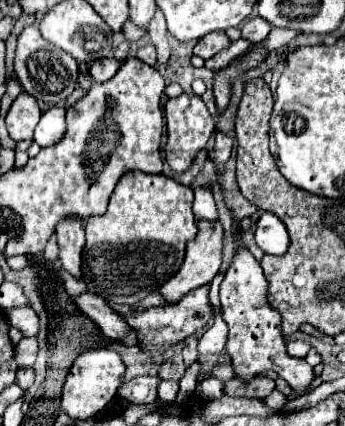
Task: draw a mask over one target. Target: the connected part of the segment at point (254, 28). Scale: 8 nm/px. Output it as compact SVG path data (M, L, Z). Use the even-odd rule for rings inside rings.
M255 17L241 27L241 37L251 43L261 43L269 35L269 31L271 31L271 25L267 21L263 21L261 17Z

